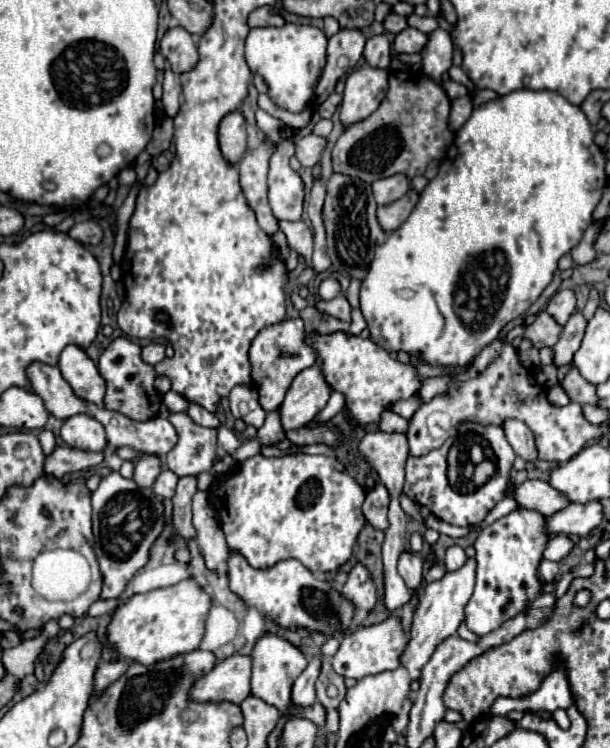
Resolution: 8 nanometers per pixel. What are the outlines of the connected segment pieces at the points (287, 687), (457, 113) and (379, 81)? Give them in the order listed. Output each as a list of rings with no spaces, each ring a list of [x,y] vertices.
[[[266,632],[254,646],[252,650],[252,694],[262,698],[264,702],[276,706],[282,714],[294,714],[294,716],[300,716],[300,718],[308,718],[312,720],[318,728],[324,726],[324,716],[326,716],[326,710],[316,702],[308,708],[294,708],[290,704],[290,690],[292,690],[292,684],[294,680],[300,676],[300,672],[306,668],[308,664],[308,658],[304,656],[302,650],[298,650],[292,642],[272,634],[272,632]]]
[[[462,96],[458,100],[452,102],[452,110],[450,110],[450,120],[448,120],[448,128],[452,132],[458,130],[458,126],[462,126],[472,114],[472,100],[470,96]]]
[[[362,66],[346,78],[340,104],[340,122],[344,128],[368,118],[382,102],[388,90],[388,70]]]

